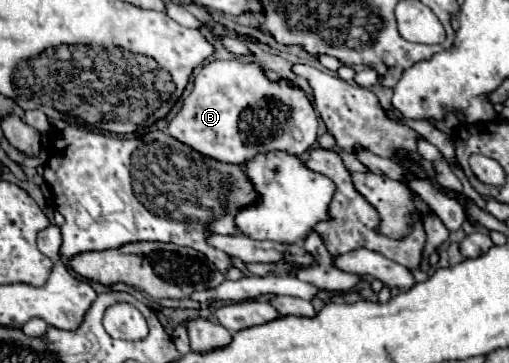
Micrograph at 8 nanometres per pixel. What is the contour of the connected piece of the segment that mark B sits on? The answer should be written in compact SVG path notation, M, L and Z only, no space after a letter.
M241 58L215 60L201 68L195 76L193 92L185 98L177 116L169 122L167 132L179 142L191 146L203 156L215 158L227 164L247 164L255 154L283 150L287 154L301 156L317 140L317 114L307 94L293 86L289 80L281 78L277 82L265 76L265 68L259 62L243 62Z

